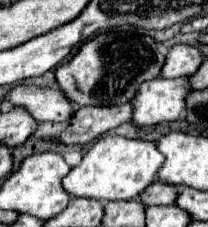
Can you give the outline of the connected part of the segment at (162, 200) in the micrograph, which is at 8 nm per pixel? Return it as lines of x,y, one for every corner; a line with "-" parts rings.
149,184
141,194
139,200
145,206
167,206
175,202
175,192
177,188
167,188
167,184

